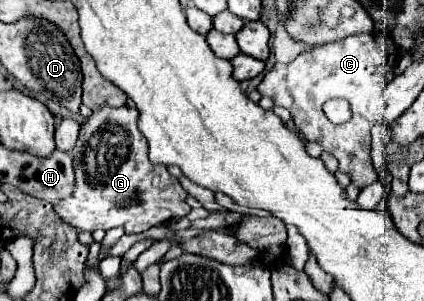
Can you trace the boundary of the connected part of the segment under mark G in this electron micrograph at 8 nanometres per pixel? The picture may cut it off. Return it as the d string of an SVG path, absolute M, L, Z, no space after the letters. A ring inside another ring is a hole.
M102 105L92 111L86 123L82 123L78 141L70 151L76 173L74 191L70 197L62 199L62 203L54 205L54 209L66 223L84 231L94 231L94 229L108 231L120 225L126 229L126 233L142 233L158 223L186 215L186 191L182 189L178 179L174 179L168 173L166 167L150 163L146 151L146 137L138 131L136 121L138 121L138 111L132 105L124 107Z

